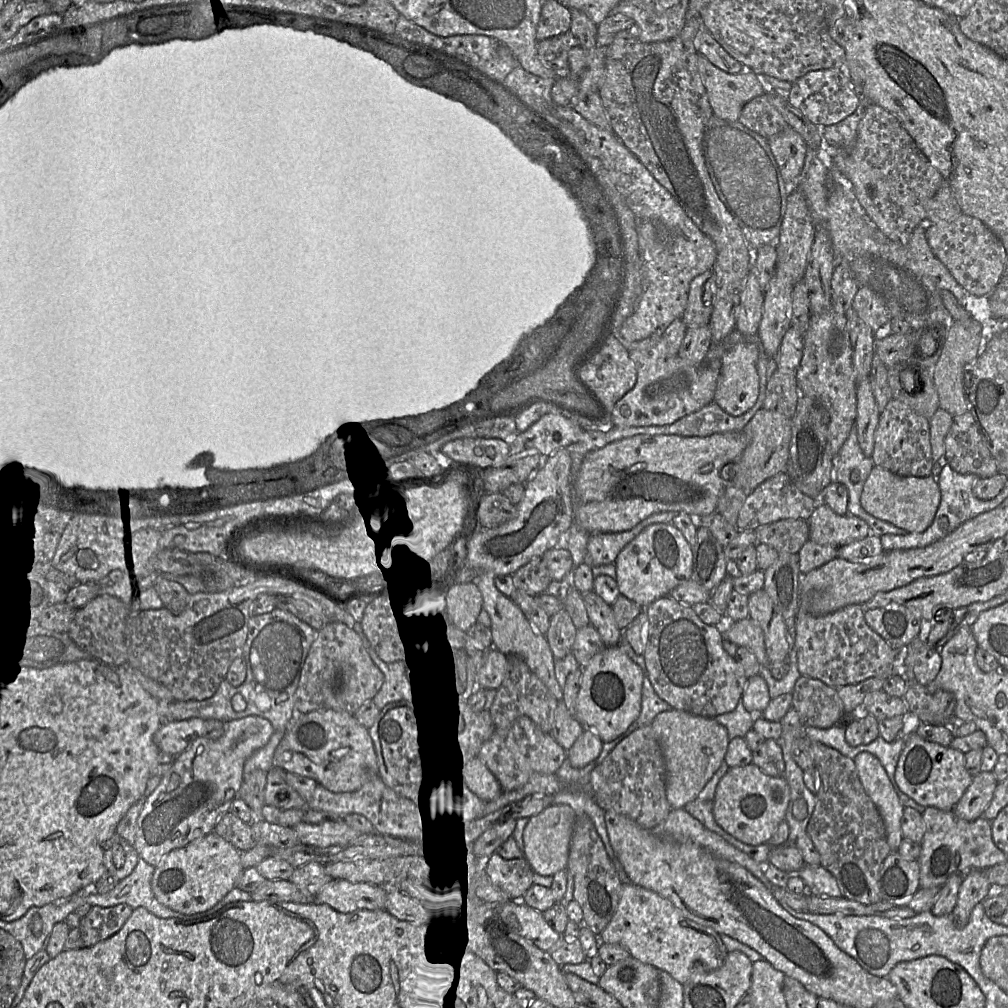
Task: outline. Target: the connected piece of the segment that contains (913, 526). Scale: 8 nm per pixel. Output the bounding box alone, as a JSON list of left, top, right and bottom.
[860,465,940,532]

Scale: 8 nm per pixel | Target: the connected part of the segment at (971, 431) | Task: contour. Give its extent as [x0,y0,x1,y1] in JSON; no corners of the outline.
[945,411,999,478]

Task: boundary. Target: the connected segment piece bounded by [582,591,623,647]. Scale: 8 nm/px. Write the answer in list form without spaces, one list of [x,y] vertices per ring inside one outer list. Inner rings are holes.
[[[594,591],[582,594],[587,615],[605,646],[618,646],[623,631],[617,626],[612,607]]]

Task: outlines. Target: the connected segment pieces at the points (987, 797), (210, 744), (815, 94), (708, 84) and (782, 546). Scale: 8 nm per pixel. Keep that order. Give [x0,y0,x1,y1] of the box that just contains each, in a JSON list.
[[954,771,998,821],[133,716,274,868],[790,68,861,127],[697,54,765,121],[756,519,809,554]]

